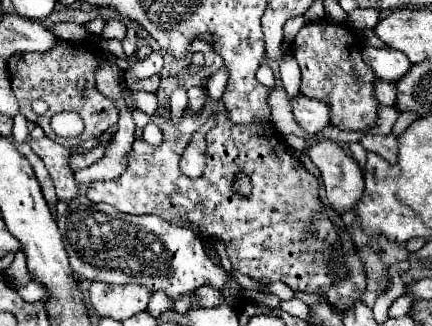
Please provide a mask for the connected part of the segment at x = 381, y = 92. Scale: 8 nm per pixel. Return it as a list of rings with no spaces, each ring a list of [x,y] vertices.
[[[379,80],[377,82],[377,100],[381,104],[389,104],[393,106],[397,102],[397,86],[393,82],[383,82]]]

